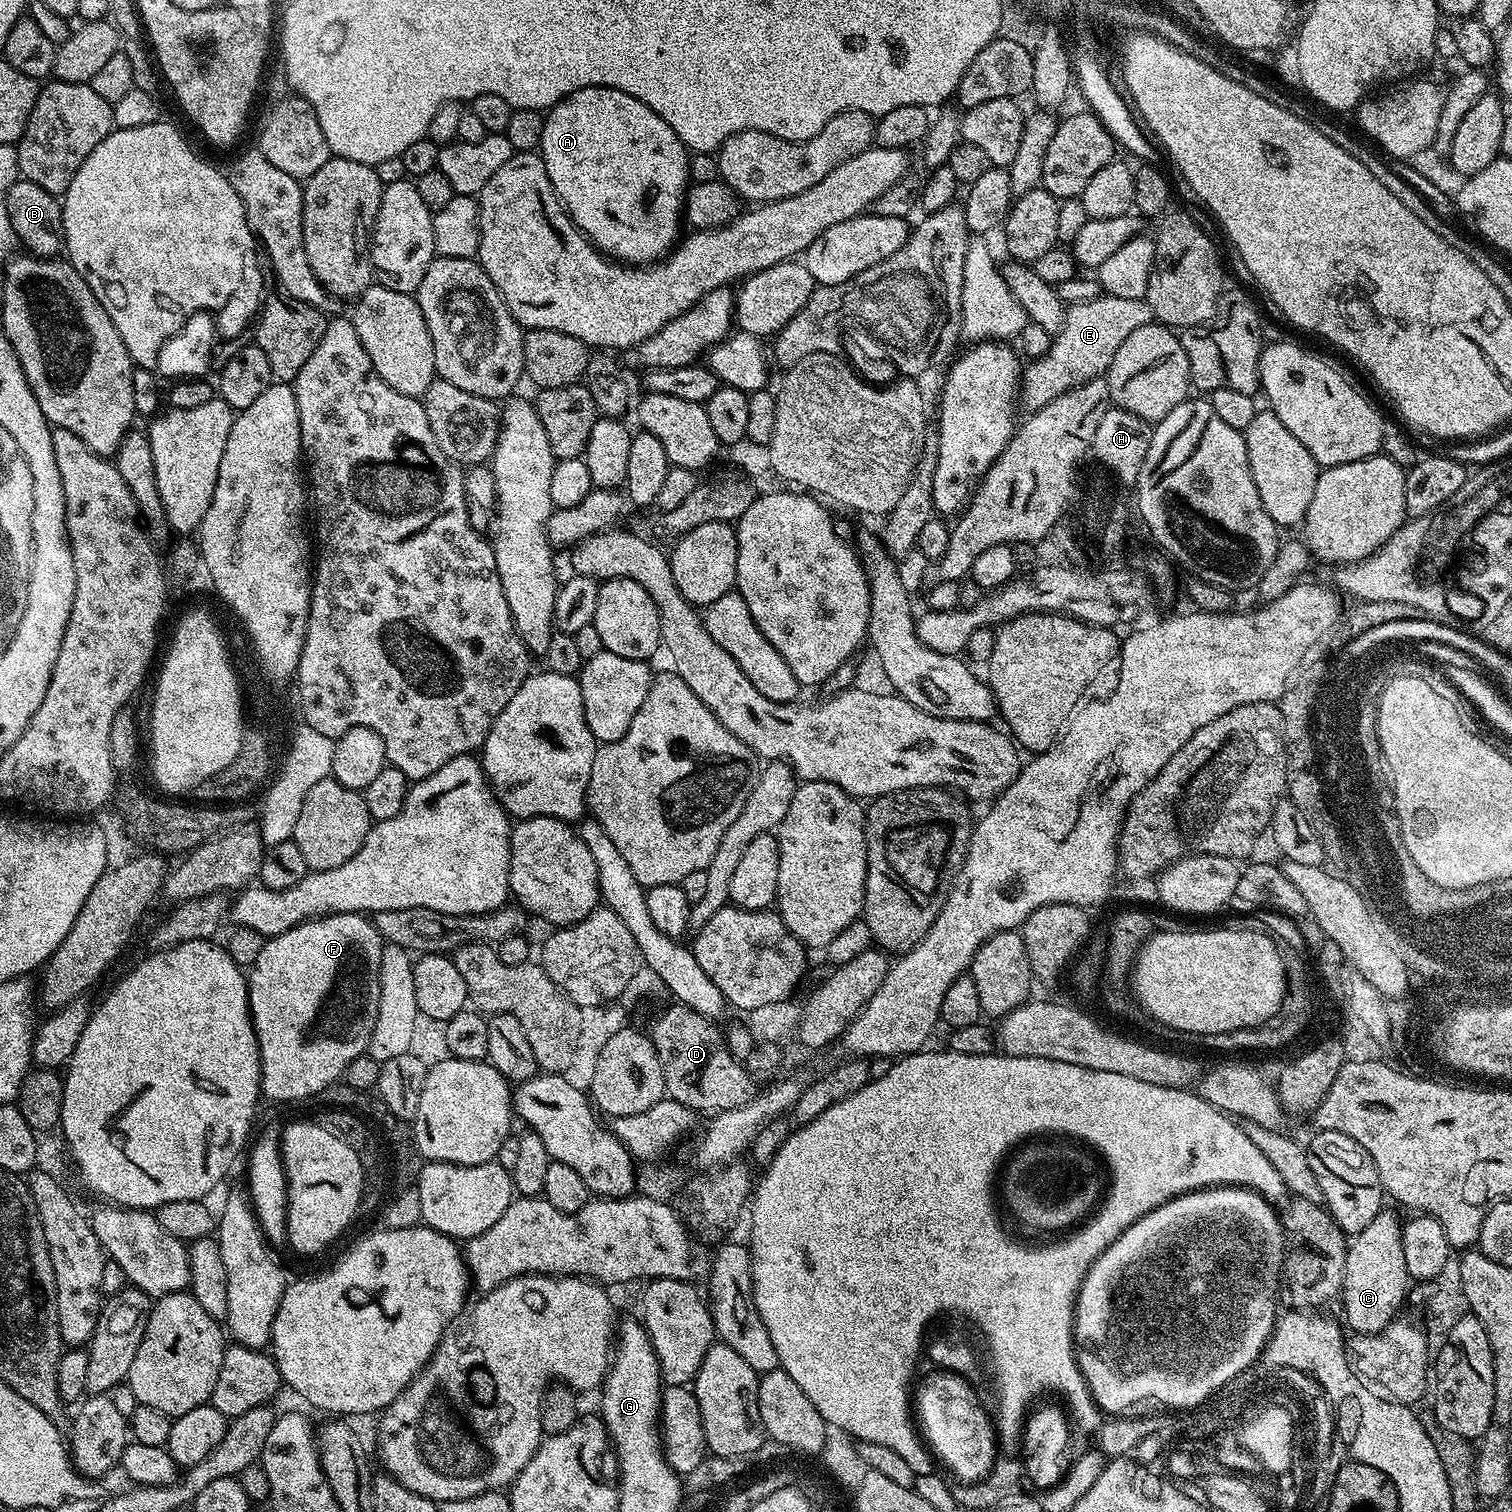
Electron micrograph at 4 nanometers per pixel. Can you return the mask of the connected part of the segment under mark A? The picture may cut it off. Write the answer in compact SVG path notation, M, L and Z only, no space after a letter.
M583 88L578 90L559 100L554 107L547 109L538 155L544 159L546 174L550 178L550 186L554 186L558 198L564 203L564 209L567 210L569 218L580 227L581 232L588 237L588 241L600 249L605 256L629 266L647 266L656 263L657 260L664 259L676 247L682 236L680 224L682 225L684 198L690 187L688 178L690 152L680 141L678 134L674 134L674 130L670 130L670 126L666 126L666 122L662 122L662 118L658 118L658 114L654 114L654 110L650 110L650 106L638 102L638 98L634 98L622 90L614 90L613 88Z

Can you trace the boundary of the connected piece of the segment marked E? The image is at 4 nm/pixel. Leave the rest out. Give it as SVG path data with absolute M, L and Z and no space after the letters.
M1100 294L1100 297L1080 302L1074 306L1069 305L1065 309L1064 326L1055 333L1048 353L1033 359L1023 369L1020 387L1020 402L1033 412L1046 406L1047 402L1060 397L1063 393L1074 389L1079 385L1093 380L1096 376L1105 375L1110 362L1113 361L1114 353L1118 347L1140 326L1153 321L1152 311L1145 299L1136 298L1114 298L1107 294Z

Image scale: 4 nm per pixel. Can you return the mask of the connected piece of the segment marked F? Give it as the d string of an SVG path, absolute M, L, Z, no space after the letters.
M330 912L327 916L317 916L314 920L303 920L298 926L265 939L262 954L258 954L258 958L246 972L248 1010L252 1014L252 1025L256 1031L256 1040L260 1044L260 1091L265 1101L277 1100L280 1104L288 1104L291 1100L319 1097L330 1085L337 1083L343 1077L346 1066L350 1066L354 1058L367 1053L375 1019L378 1018L379 967L382 966L384 948L384 939L376 929L375 923L367 915L358 912Z

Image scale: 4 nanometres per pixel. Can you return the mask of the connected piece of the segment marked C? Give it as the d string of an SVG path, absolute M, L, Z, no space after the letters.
M1382 1210L1357 1236L1351 1237L1342 1263L1342 1286L1339 1291L1344 1295L1343 1323L1352 1327L1353 1333L1369 1336L1380 1332L1392 1320L1397 1319L1400 1307L1405 1306L1409 1295L1410 1281L1406 1270L1406 1258L1402 1251L1402 1220L1389 1210Z

